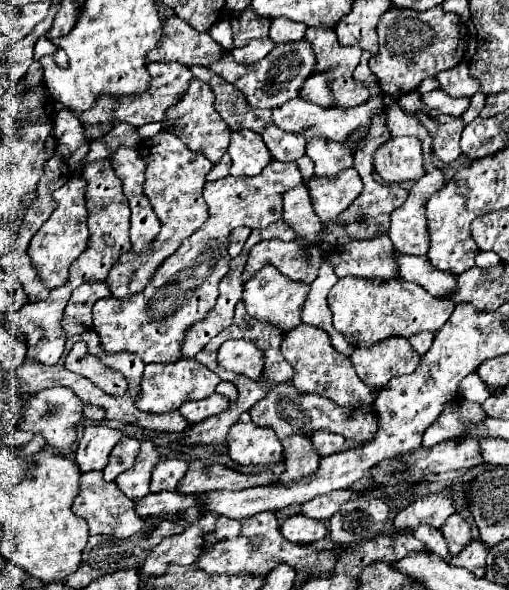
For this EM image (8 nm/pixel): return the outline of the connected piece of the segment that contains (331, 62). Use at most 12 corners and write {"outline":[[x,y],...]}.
{"outline":[[307,29],[315,53],[311,75],[327,75],[333,105],[369,99],[353,81],[361,49],[343,47],[333,29]]}

